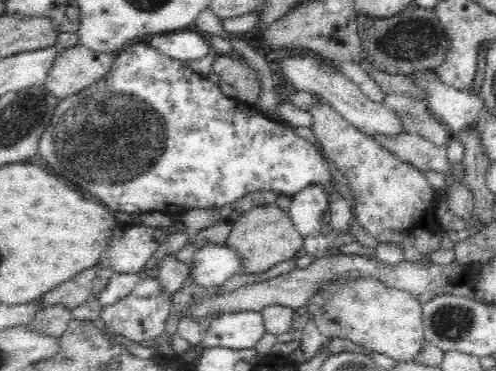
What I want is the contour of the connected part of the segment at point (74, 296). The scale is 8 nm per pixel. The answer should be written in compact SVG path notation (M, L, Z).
M95 263L88 269L81 270L78 275L70 278L67 282L63 282L59 288L43 294L41 297L43 306L59 304L72 310L91 300L93 282L99 268L100 265Z

